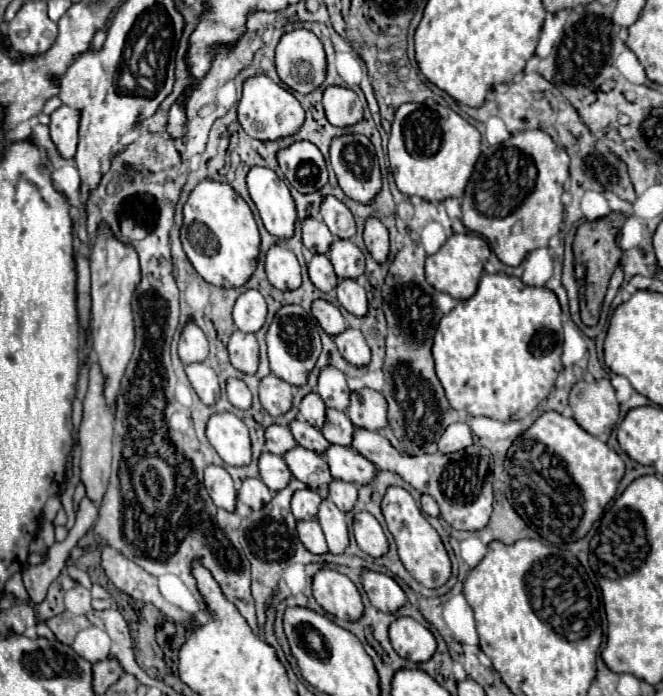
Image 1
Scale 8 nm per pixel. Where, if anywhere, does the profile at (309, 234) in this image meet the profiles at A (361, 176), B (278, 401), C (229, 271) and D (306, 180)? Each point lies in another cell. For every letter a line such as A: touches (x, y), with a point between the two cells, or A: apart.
A: apart
B: apart
C: apart
D: apart

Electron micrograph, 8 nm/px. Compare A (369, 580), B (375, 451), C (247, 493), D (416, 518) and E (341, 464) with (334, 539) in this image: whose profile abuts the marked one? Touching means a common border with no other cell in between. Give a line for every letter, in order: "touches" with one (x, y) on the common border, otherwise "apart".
A: apart
B: apart
C: apart
D: apart
E: apart

